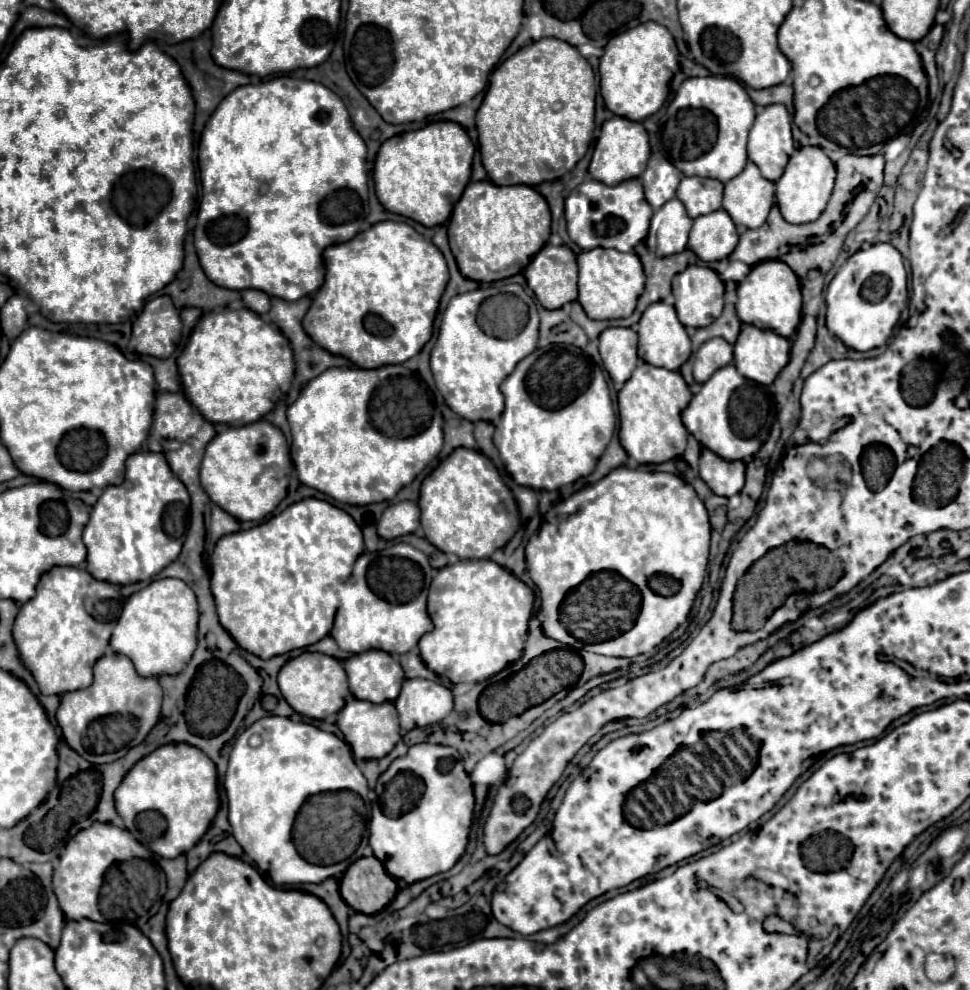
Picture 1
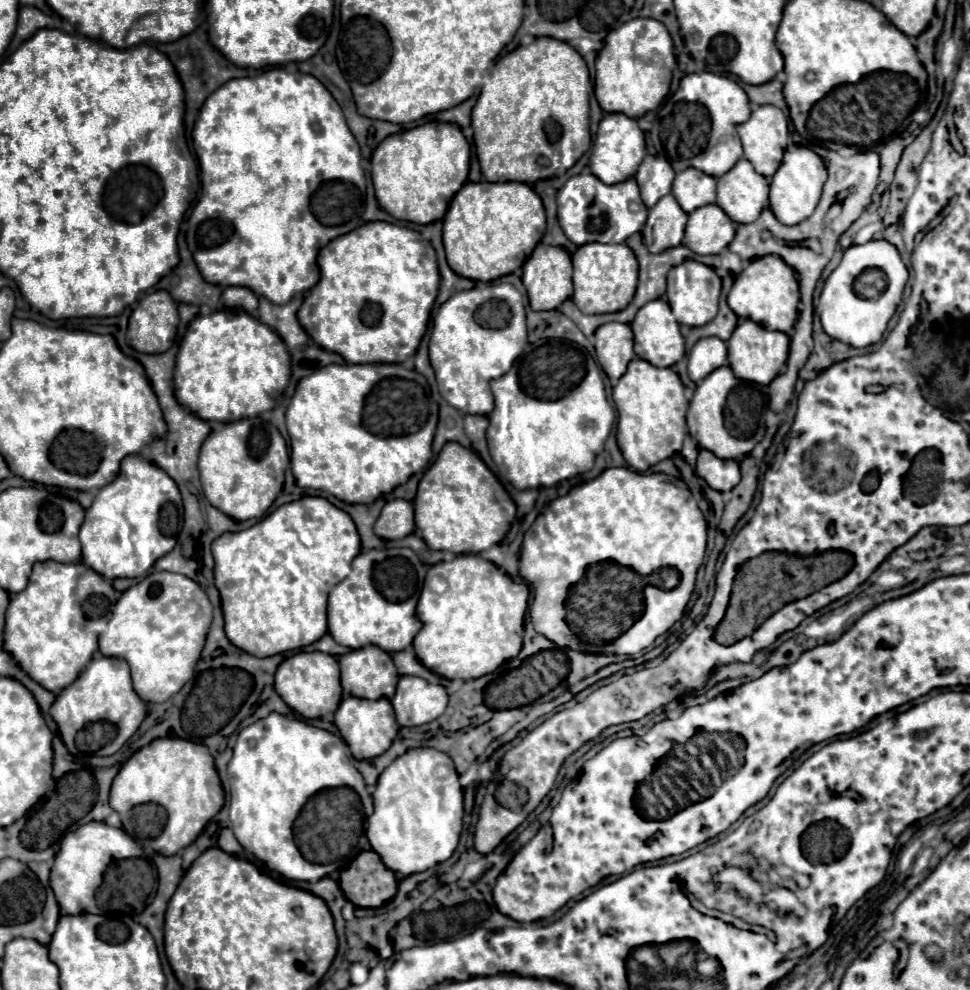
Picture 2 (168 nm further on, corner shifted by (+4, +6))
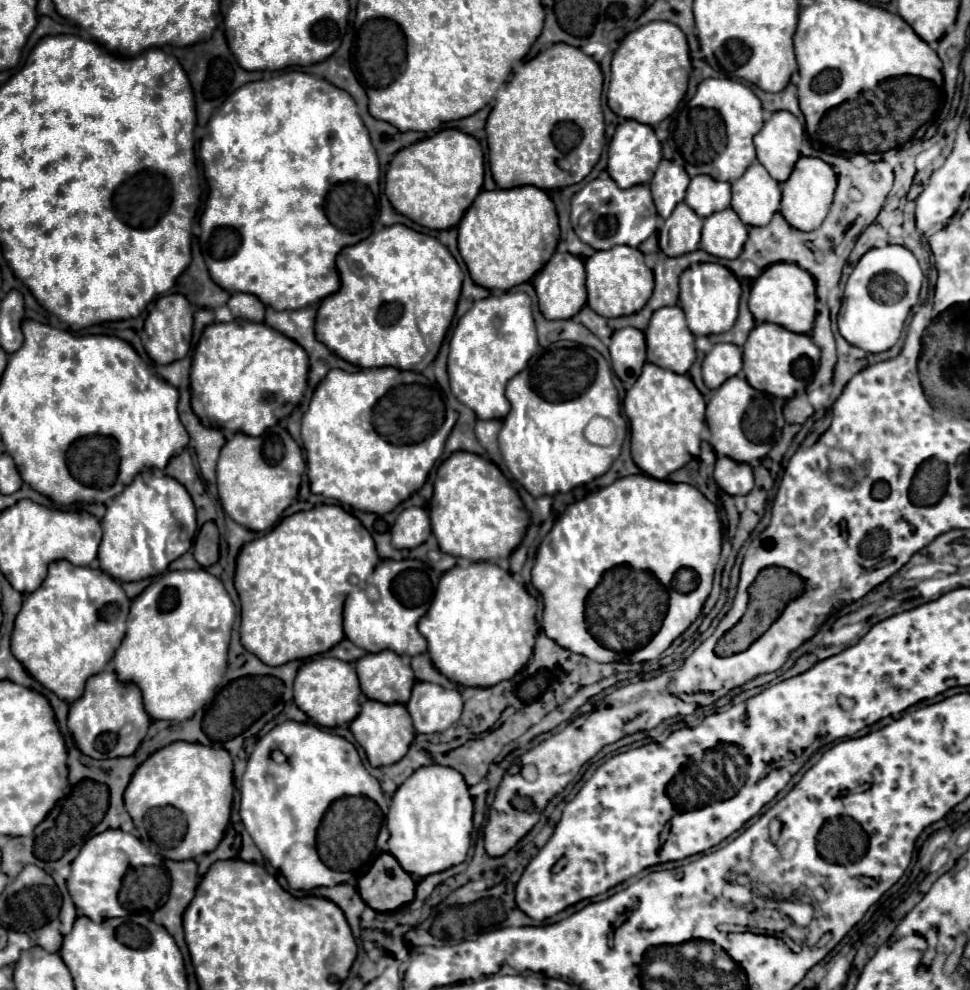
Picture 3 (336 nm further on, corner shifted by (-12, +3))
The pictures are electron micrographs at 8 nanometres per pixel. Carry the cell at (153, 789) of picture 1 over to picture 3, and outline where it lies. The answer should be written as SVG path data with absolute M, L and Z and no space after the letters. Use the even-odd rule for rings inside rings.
M172 742L158 752L150 754L134 772L130 784L124 792L124 804L134 820L140 840L146 844L146 828L144 816L150 808L162 808L162 804L170 804L178 814L186 820L186 836L174 848L162 850L164 858L170 860L190 860L200 854L208 854L216 850L220 840L224 838L224 830L230 820L230 808L234 798L234 782L232 782L232 758L224 748L212 748L204 744L188 744L188 742Z

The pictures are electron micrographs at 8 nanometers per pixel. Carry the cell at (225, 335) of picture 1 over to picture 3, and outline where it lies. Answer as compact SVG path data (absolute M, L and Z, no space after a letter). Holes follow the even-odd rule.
M248 320L234 322L214 322L202 332L202 342L198 342L192 372L190 372L190 392L192 410L202 420L204 426L220 426L232 432L242 432L248 436L260 436L266 428L274 426L280 418L286 418L292 408L298 406L308 380L308 354L294 340L286 338L278 330L256 324Z

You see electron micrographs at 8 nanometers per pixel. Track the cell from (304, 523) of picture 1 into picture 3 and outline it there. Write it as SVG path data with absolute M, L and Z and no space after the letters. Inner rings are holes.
M316 506L308 512L296 512L288 518L284 518L272 532L268 532L266 536L254 540L254 542L248 542L244 544L244 548L240 550L238 554L238 560L236 560L236 576L234 576L234 586L236 586L236 592L240 596L240 604L242 604L242 622L240 622L240 638L242 638L242 644L248 652L252 652L254 656L258 656L264 664L268 666L282 666L286 662L292 662L292 660L302 660L302 658L310 658L310 656L316 656L316 654L324 654L328 652L332 646L336 646L338 642L344 640L344 630L342 630L342 606L344 606L344 600L346 600L346 594L352 590L352 584L350 584L350 578L358 578L360 586L366 582L366 578L372 574L374 566L378 564L378 554L376 554L376 548L374 548L374 540L370 536L370 532L362 526L362 522L358 518L354 518L352 514L348 514L346 510L342 510L340 506Z

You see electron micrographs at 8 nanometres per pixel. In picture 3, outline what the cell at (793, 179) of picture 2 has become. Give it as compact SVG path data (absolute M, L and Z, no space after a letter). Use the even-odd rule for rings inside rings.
M802 156L796 162L790 178L786 182L782 182L780 212L792 228L802 230L802 232L812 232L824 222L824 218L830 210L832 198L834 198L834 190L836 190L836 174L832 172L832 168L820 158Z

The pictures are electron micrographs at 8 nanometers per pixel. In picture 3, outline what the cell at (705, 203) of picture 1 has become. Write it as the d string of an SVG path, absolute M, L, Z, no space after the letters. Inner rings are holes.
M694 176L690 180L686 200L700 218L730 208L730 184L712 180L710 176Z

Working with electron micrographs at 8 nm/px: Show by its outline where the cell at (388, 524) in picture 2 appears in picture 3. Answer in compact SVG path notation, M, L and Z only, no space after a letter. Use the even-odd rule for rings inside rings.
M406 508L396 518L392 526L392 544L394 548L416 548L430 536L430 518L424 508Z

